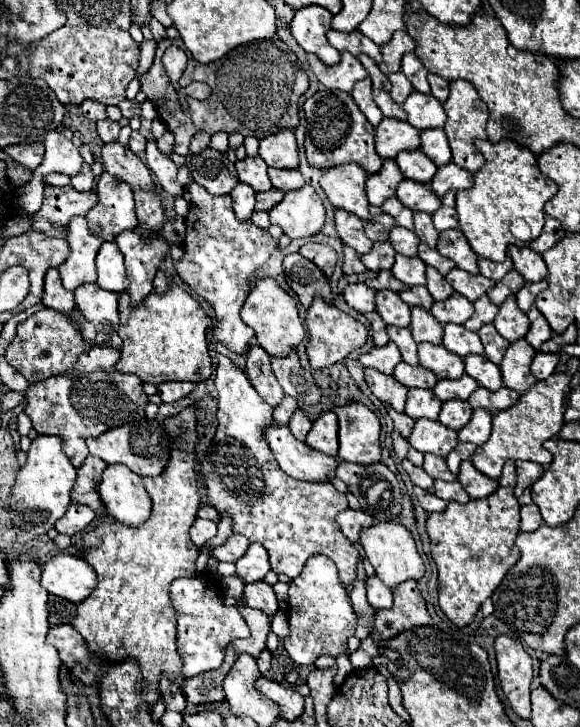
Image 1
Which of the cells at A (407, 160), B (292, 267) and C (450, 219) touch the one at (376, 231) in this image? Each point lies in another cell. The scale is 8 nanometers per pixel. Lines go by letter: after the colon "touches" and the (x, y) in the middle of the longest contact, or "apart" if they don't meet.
A: apart
B: apart
C: apart

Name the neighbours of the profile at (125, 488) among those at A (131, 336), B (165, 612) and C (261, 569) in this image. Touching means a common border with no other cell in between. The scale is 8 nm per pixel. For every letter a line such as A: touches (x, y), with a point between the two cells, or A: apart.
A: apart
B: touches (150, 511)
C: apart

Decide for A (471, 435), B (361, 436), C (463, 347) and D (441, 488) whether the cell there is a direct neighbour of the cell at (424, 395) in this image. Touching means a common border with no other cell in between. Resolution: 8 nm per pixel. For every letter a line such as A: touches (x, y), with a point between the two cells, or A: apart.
A: apart
B: apart
C: apart
D: apart

